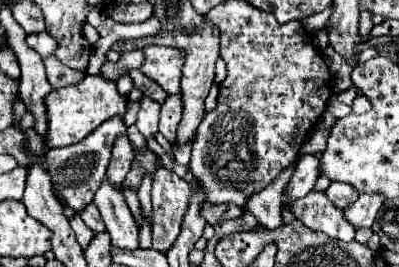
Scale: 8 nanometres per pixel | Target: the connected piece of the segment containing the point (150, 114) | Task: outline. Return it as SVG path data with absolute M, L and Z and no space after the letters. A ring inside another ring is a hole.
M143 97L141 99L141 109L137 113L137 129L143 133L145 139L151 139L155 137L157 133L157 123L159 123L159 109L161 105L149 97Z

